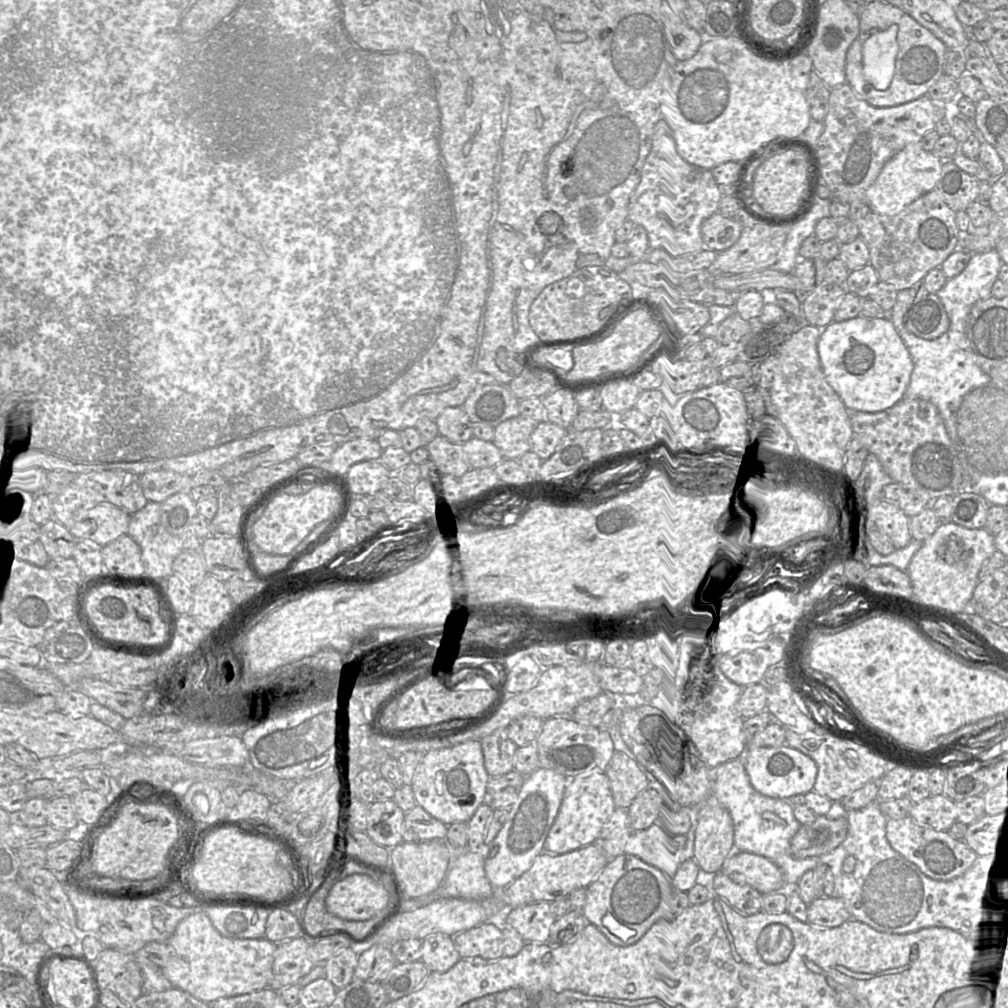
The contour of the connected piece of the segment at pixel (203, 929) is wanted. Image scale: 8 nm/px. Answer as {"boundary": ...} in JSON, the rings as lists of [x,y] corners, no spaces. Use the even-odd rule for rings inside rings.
{"boundary":[[[204,912],[184,918],[169,937],[170,957],[162,968],[174,988],[206,1002],[219,998],[249,994],[267,988],[277,944],[268,939],[232,939],[221,935]]]}

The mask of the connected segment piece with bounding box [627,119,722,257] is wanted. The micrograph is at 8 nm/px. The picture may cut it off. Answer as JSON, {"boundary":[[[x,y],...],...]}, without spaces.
{"boundary":[[[661,119],[655,125],[640,181],[630,197],[627,220],[645,229],[650,249],[665,249],[673,257],[699,252],[704,248],[701,224],[718,212],[722,198],[718,186],[711,170],[695,167],[678,154],[672,132]]]}

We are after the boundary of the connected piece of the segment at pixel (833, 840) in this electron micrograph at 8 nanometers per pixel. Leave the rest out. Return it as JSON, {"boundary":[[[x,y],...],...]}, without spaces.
{"boundary":[[[818,816],[810,823],[801,825],[790,842],[792,856],[798,859],[810,857],[821,857],[837,848],[846,838],[848,833],[848,822],[845,817],[829,819],[826,816]]]}

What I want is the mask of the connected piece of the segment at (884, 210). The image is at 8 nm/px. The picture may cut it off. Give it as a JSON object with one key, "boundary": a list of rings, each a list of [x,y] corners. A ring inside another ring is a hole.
{"boundary":[[[919,143],[908,144],[882,168],[875,182],[866,191],[866,203],[874,213],[894,216],[921,196],[935,190],[944,160],[923,150]]]}

